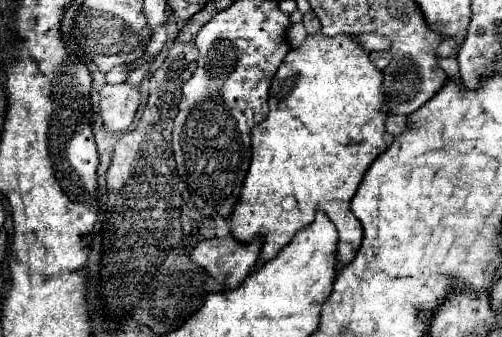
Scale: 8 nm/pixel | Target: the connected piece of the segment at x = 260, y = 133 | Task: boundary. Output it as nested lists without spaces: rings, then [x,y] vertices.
[[[307,36],[301,48],[289,50],[277,74],[273,76],[269,90],[269,116],[253,128],[251,166],[243,182],[239,200],[229,216],[231,236],[237,242],[249,244],[255,238],[263,238],[255,270],[273,260],[299,230],[315,220],[315,214],[321,208],[339,230],[335,254],[337,268],[341,270],[353,262],[355,252],[361,246],[363,230],[359,220],[355,220],[355,216],[351,214],[349,204],[373,160],[387,150],[387,144],[383,140],[385,118],[387,108],[381,92],[381,70],[371,64],[369,54],[361,46],[357,46],[351,36]]]

